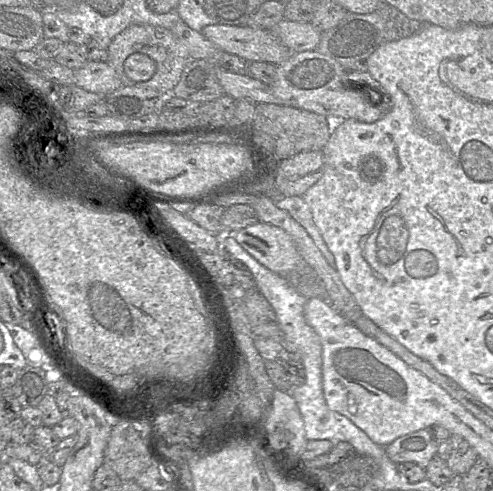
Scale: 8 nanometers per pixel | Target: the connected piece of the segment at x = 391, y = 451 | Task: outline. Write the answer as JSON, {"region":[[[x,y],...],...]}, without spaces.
{"region":[[[427,429],[405,434],[385,447],[390,460],[396,464],[412,462],[426,468],[437,455],[439,445],[432,439]]]}

